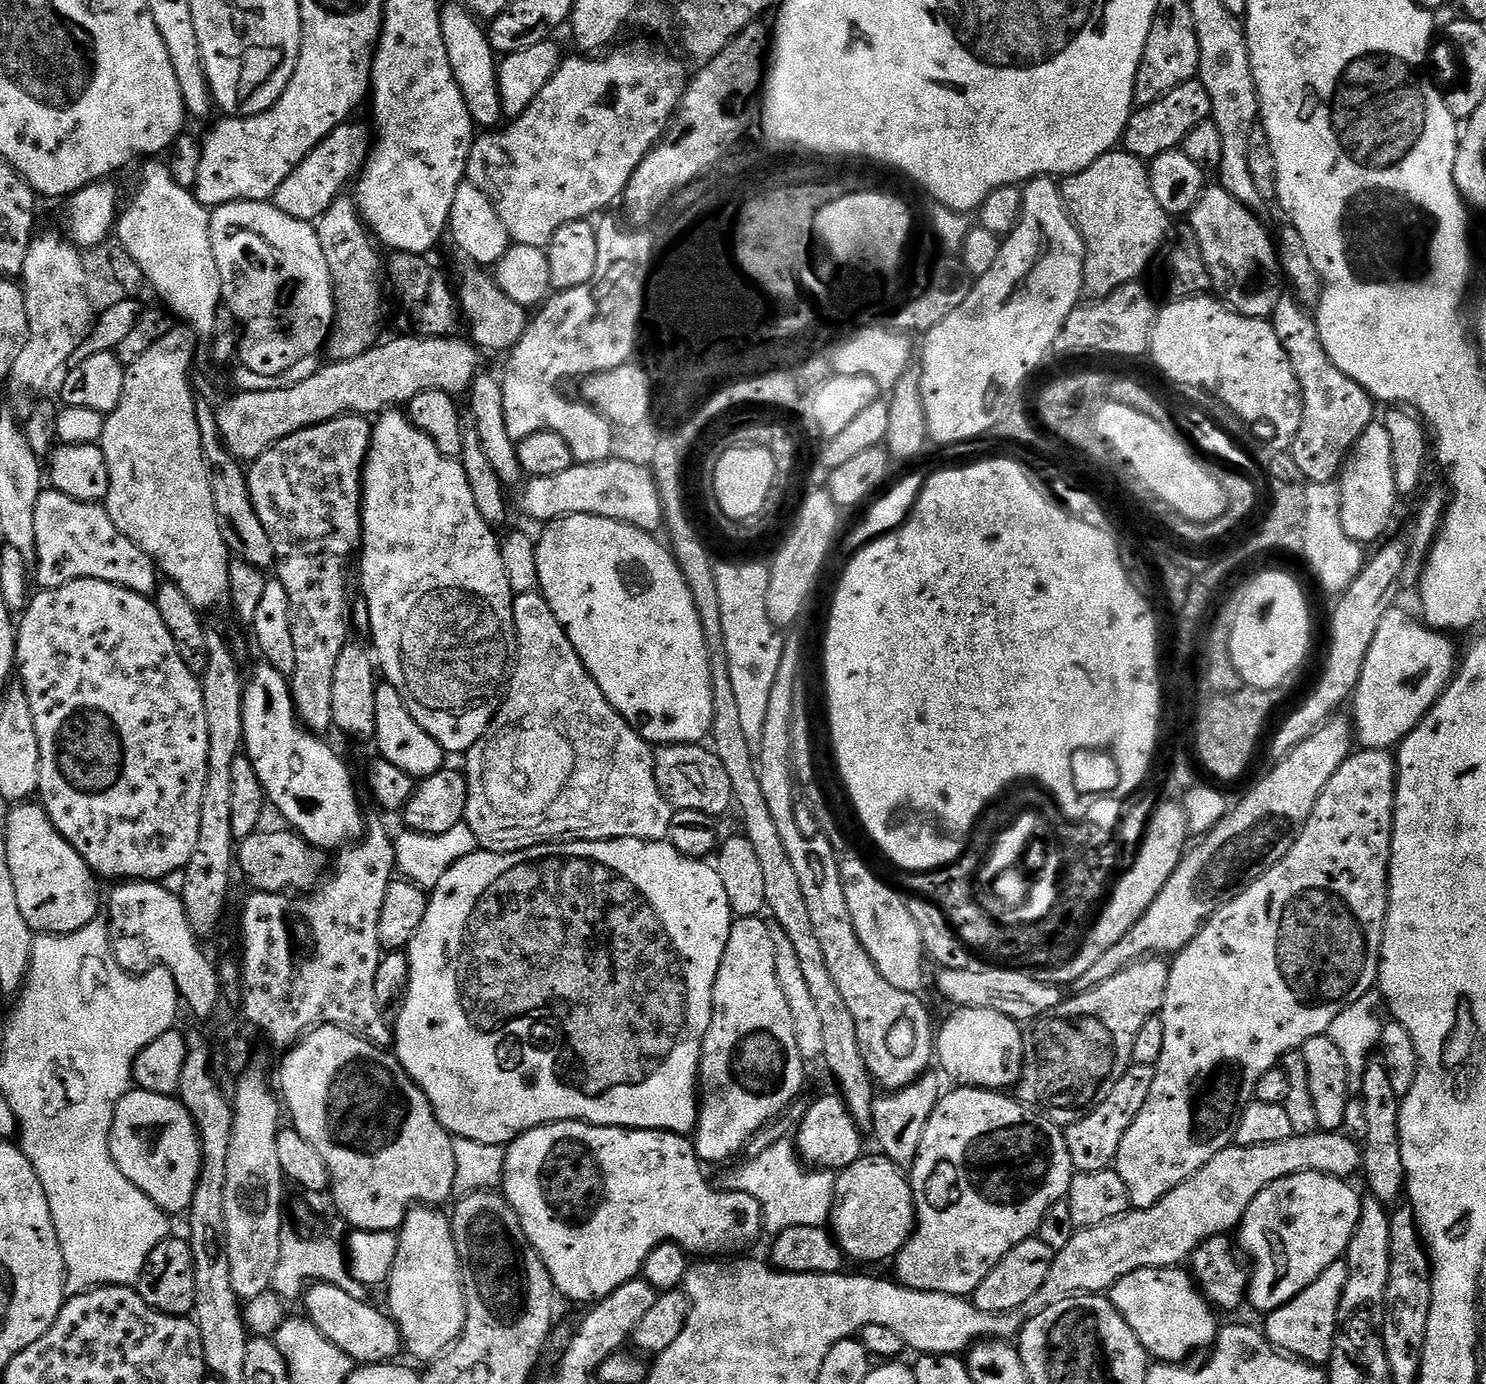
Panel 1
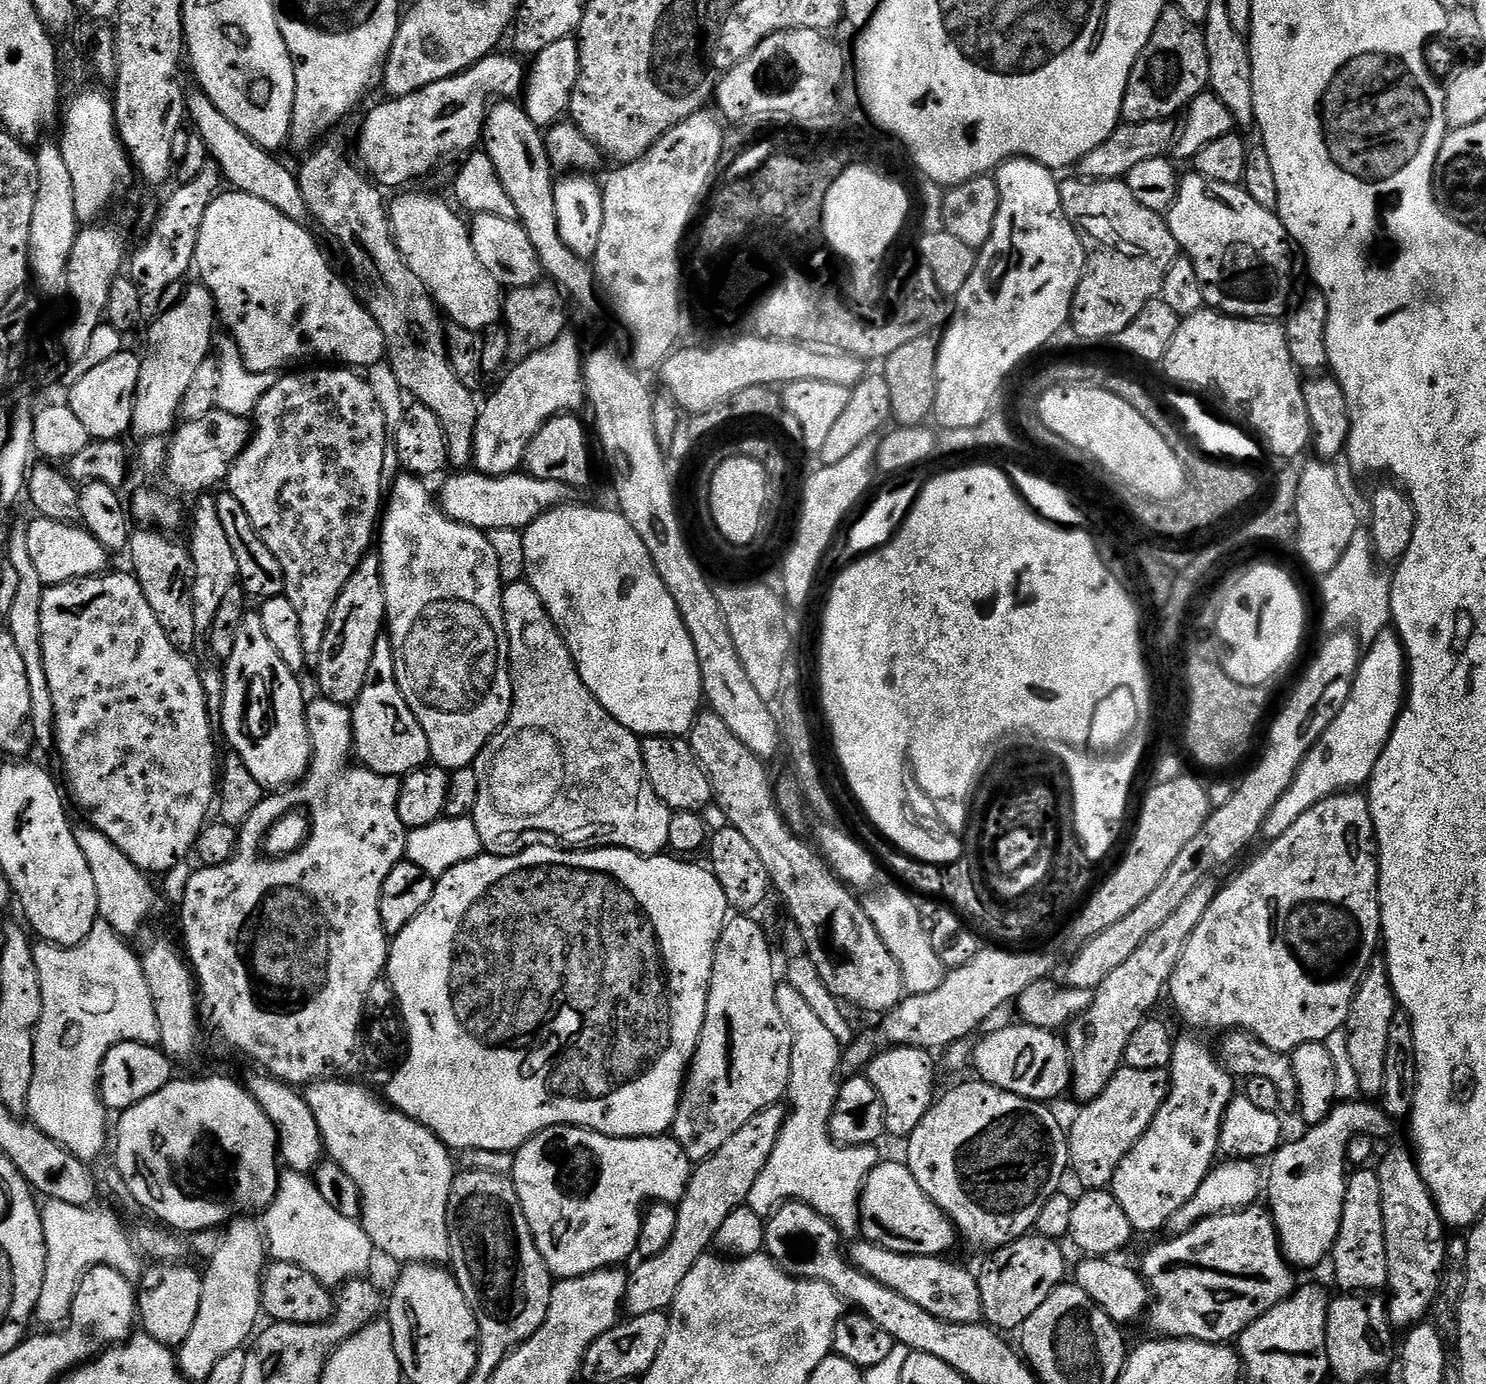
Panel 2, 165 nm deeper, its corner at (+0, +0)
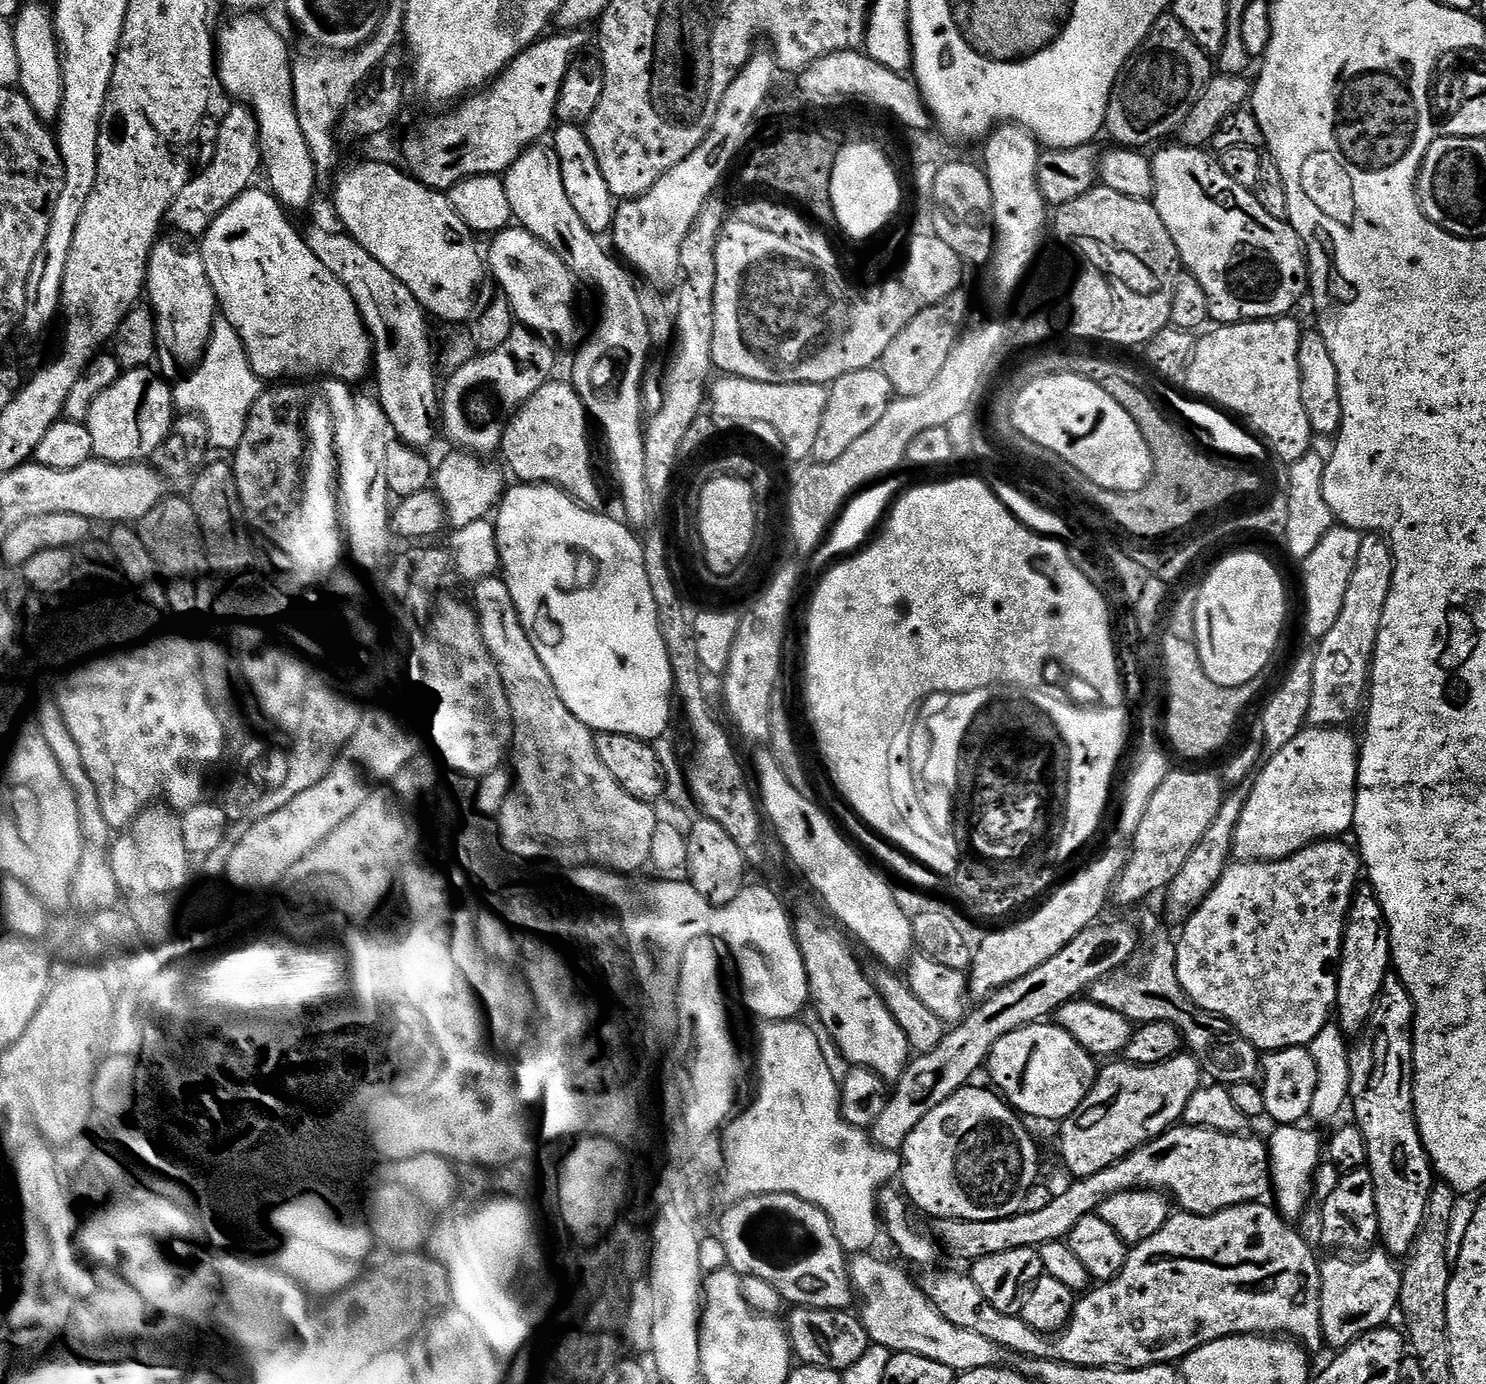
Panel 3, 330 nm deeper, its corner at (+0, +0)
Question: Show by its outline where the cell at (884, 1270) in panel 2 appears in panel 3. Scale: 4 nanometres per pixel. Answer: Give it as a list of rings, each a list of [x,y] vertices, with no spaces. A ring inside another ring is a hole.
[[[1257,1202],[1254,1204],[1239,1204],[1233,1208],[1227,1208],[1224,1212],[1218,1213],[1216,1216],[1192,1216],[1189,1212],[1180,1210],[1176,1213],[1169,1215],[1166,1226],[1158,1234],[1154,1234],[1150,1238],[1143,1240],[1141,1244],[1135,1245],[1128,1253],[1128,1261],[1124,1269],[1117,1275],[1113,1280],[1101,1283],[1099,1286],[1093,1287],[1091,1291],[1087,1294],[1081,1295],[1079,1297],[1078,1303],[1073,1309],[1072,1318],[1069,1321],[1069,1324],[1066,1328],[1061,1328],[1059,1332],[1055,1334],[1049,1334],[1046,1332],[1039,1332],[1034,1330],[1034,1326],[1030,1326],[1025,1322],[1023,1315],[1011,1316],[1010,1314],[1002,1314],[1002,1310],[997,1310],[995,1306],[990,1306],[989,1300],[985,1298],[982,1294],[982,1290],[978,1290],[978,1286],[972,1281],[971,1275],[964,1274],[964,1276],[959,1276],[956,1272],[932,1272],[936,1270],[928,1270],[924,1277],[919,1277],[918,1283],[920,1289],[926,1293],[930,1298],[930,1302],[935,1306],[937,1310],[942,1313],[942,1315],[947,1318],[950,1322],[954,1322],[954,1326],[959,1328],[965,1328],[966,1330],[974,1330],[974,1334],[982,1334],[982,1338],[990,1338],[990,1342],[998,1342],[998,1346],[1005,1348],[1007,1353],[1012,1354],[1016,1353],[1019,1357],[1027,1358],[1029,1360],[1053,1360],[1054,1362],[1062,1362],[1063,1364],[1072,1364],[1075,1368],[1149,1368],[1155,1364],[1172,1364],[1173,1362],[1183,1361],[1184,1357],[1191,1354],[1194,1350],[1198,1350],[1202,1346],[1206,1346],[1210,1342],[1214,1342],[1218,1338],[1226,1338],[1227,1336],[1239,1336],[1241,1334],[1287,1334],[1289,1337],[1295,1338],[1305,1349],[1313,1350],[1312,1348],[1321,1348],[1325,1347],[1324,1335],[1322,1334],[1322,1310],[1320,1309],[1320,1264],[1316,1256],[1312,1253],[1312,1248],[1295,1232],[1293,1225],[1289,1221],[1285,1220],[1283,1216],[1280,1215],[1279,1211],[1271,1203],[1268,1202]]]

